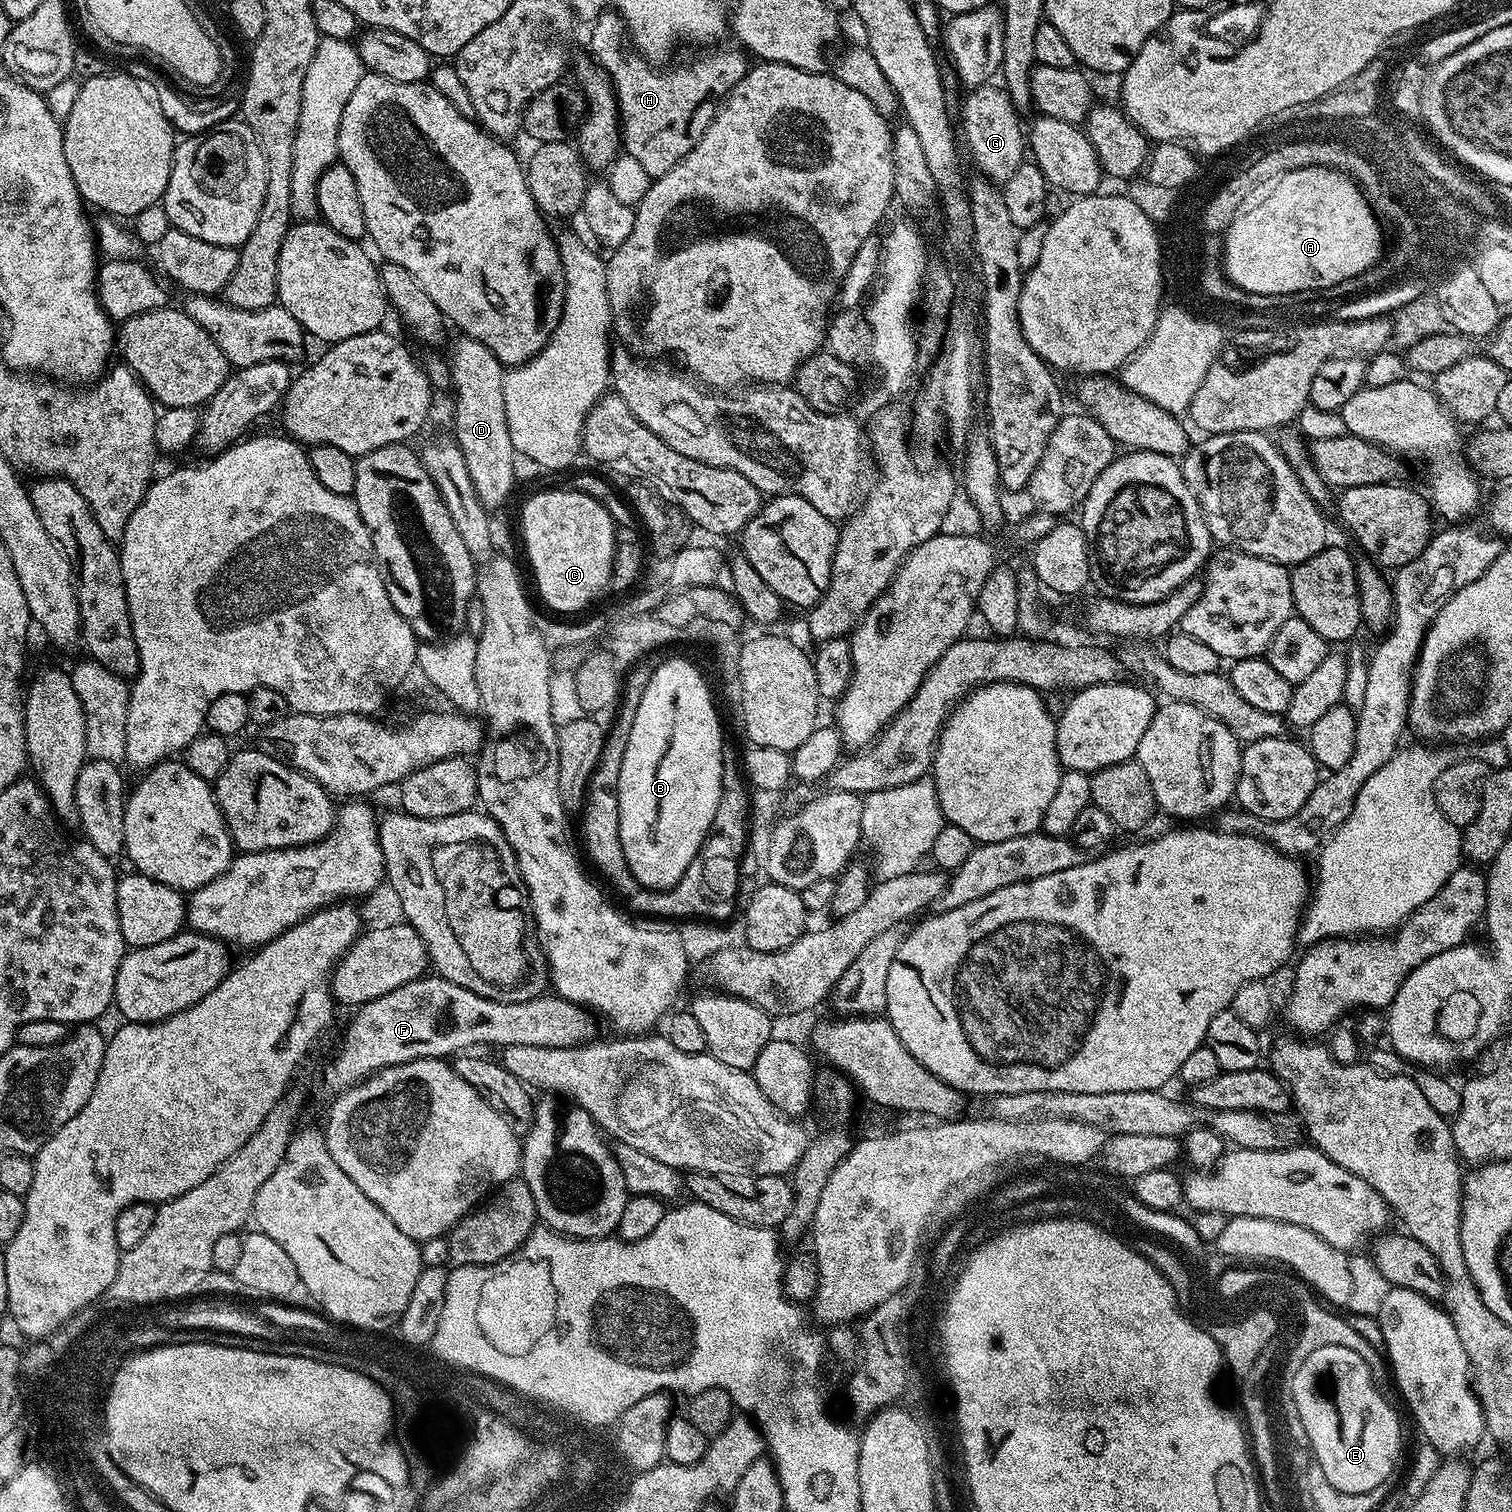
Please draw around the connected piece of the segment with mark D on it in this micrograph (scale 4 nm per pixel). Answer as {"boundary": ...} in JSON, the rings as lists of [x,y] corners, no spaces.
{"boundary":[[[463,334],[446,348],[446,359],[452,375],[451,391],[456,392],[456,433],[454,439],[466,458],[466,470],[470,470],[470,482],[474,482],[474,490],[485,508],[495,510],[508,500],[512,487],[516,484],[516,460],[518,453],[514,442],[510,442],[510,430],[506,426],[506,402],[504,401],[505,365],[482,342]]]}

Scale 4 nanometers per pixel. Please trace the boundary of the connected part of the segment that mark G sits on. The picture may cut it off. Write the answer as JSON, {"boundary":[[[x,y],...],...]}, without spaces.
{"boundary":[[[989,82],[982,88],[973,88],[967,93],[968,97],[964,100],[964,109],[960,112],[960,122],[958,118],[958,128],[964,131],[962,134],[962,144],[968,147],[968,156],[976,163],[976,168],[981,177],[987,178],[993,182],[1002,182],[1006,178],[1010,178],[1010,174],[1014,174],[1014,170],[1018,170],[1020,164],[1026,160],[1026,132],[1022,127],[1020,129],[1021,113],[1010,102],[1008,93],[1003,87],[997,86],[995,83]]]}

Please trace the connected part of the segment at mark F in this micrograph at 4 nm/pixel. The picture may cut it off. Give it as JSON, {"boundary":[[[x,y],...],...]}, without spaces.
{"boundary":[[[425,974],[374,1002],[366,1002],[355,1009],[352,1021],[336,1048],[336,1053],[328,1060],[324,1068],[324,1084],[339,1094],[346,1088],[361,1084],[367,1076],[383,1068],[414,1062],[422,1058],[452,1058],[465,1050],[472,1050],[475,1044],[493,1044],[496,1050],[506,1046],[550,1046],[551,1048],[574,1048],[589,1043],[596,1032],[597,1017],[589,1009],[575,1004],[555,994],[535,996],[526,1002],[498,1002],[494,998],[482,998],[458,982],[450,982],[439,974]]]}

